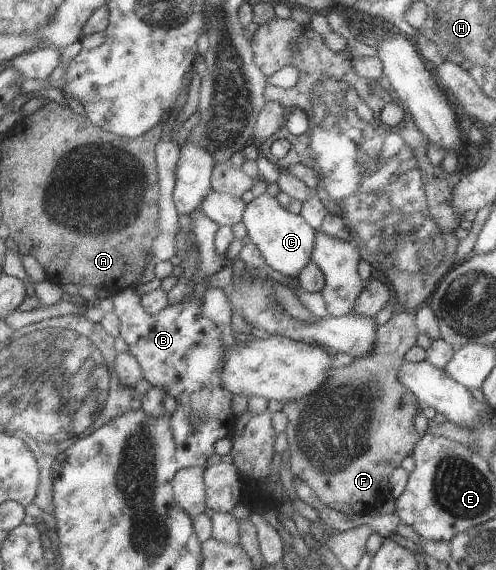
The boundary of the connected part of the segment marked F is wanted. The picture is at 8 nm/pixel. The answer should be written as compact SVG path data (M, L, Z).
M404 311L401 314L394 314L388 322L380 325L378 340L375 349L373 352L371 352L371 354L361 359L354 359L354 362L349 366L338 365L335 369L332 369L330 371L330 378L328 379L328 382L317 393L311 394L303 399L294 399L287 402L283 412L286 413L288 419L290 420L286 432L288 433L290 443L289 457L292 463L292 471L295 476L308 483L308 485L315 492L318 500L327 505L327 507L336 509L338 512L344 513L345 515L367 515L375 512L379 503L393 499L394 495L393 490L391 489L390 479L393 477L393 474L399 470L399 468L402 468L403 460L414 455L416 447L425 436L419 436L417 426L415 426L417 416L423 414L423 403L417 397L417 394L415 394L411 388L408 388L400 380L400 370L408 361L407 357L409 352L415 346L418 346L418 341L421 334L420 327L418 326L417 312Z

